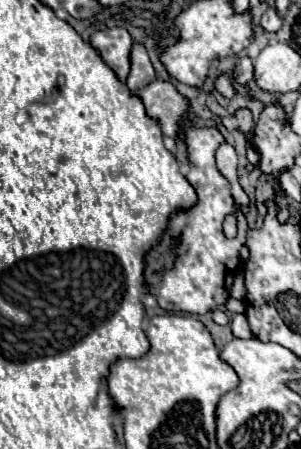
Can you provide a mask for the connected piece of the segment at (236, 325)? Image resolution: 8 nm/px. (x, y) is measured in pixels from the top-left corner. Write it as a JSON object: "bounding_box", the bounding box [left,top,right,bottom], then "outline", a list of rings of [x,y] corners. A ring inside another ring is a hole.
{"bounding_box":[232,313,252,339],"outline":[[[236,313],[232,317],[232,333],[234,337],[240,337],[240,339],[250,339],[252,337],[252,331],[248,327],[248,319],[244,313]]]}

